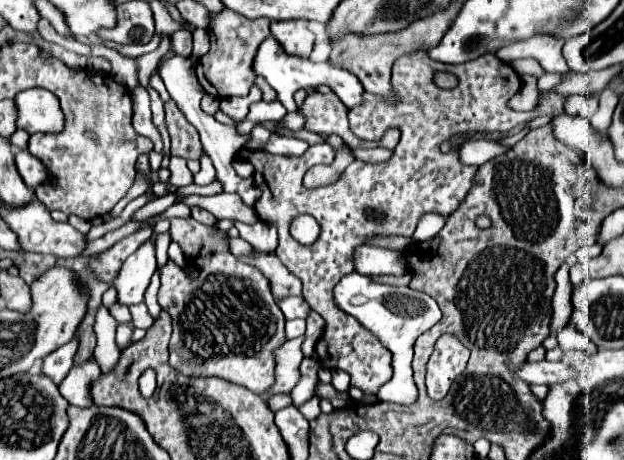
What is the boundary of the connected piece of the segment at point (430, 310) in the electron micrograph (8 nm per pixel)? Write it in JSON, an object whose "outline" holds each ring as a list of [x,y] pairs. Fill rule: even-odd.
{"outline":[[[353,271],[351,275],[343,275],[343,279],[333,289],[333,303],[353,315],[363,327],[367,327],[373,335],[379,337],[379,341],[393,353],[393,379],[385,383],[377,399],[379,401],[393,401],[399,405],[409,405],[417,397],[417,387],[411,379],[411,359],[413,359],[413,343],[423,333],[429,331],[439,319],[441,311],[427,293],[413,291],[411,287],[391,287],[369,281],[365,275],[359,275]]]}

